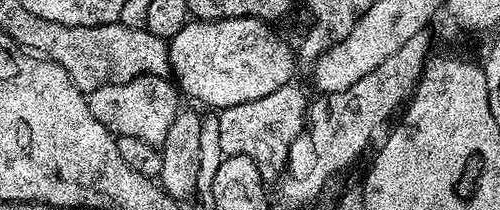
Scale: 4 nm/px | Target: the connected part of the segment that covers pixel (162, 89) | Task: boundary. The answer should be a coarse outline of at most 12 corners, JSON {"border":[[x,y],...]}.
{"border":[[167,76],[89,93],[93,118],[116,137],[162,146],[181,111]]}

